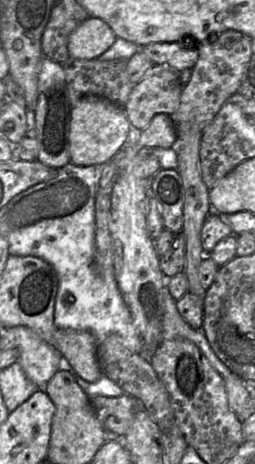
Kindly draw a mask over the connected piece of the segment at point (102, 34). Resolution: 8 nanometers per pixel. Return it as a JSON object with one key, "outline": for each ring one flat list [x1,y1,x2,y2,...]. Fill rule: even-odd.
{"outline":[[89,17,68,37,69,57,78,60,97,59,113,45,116,38,103,20]]}

